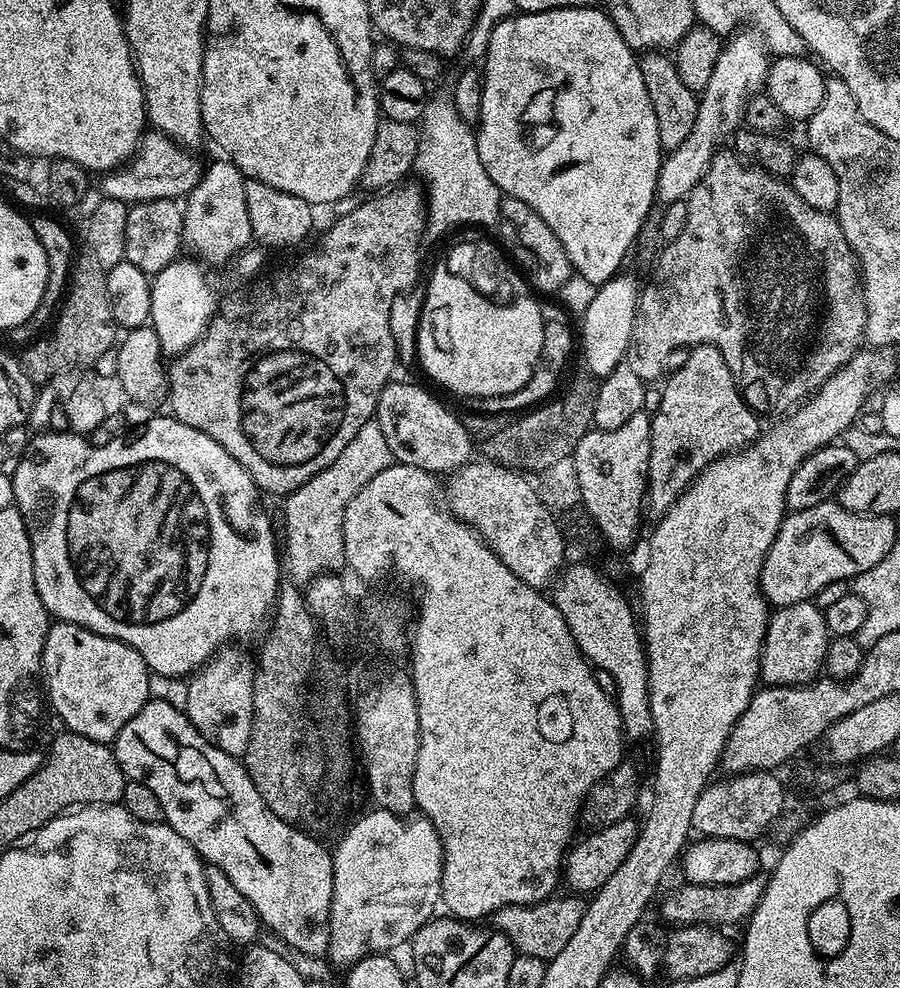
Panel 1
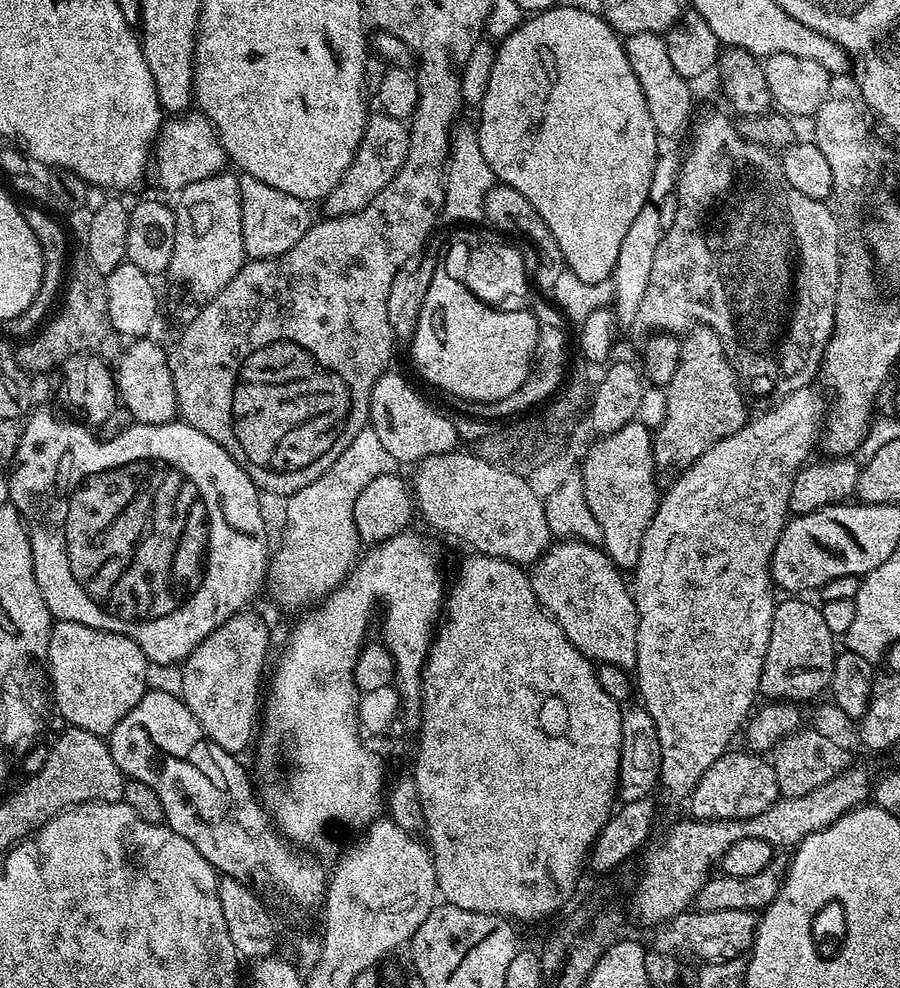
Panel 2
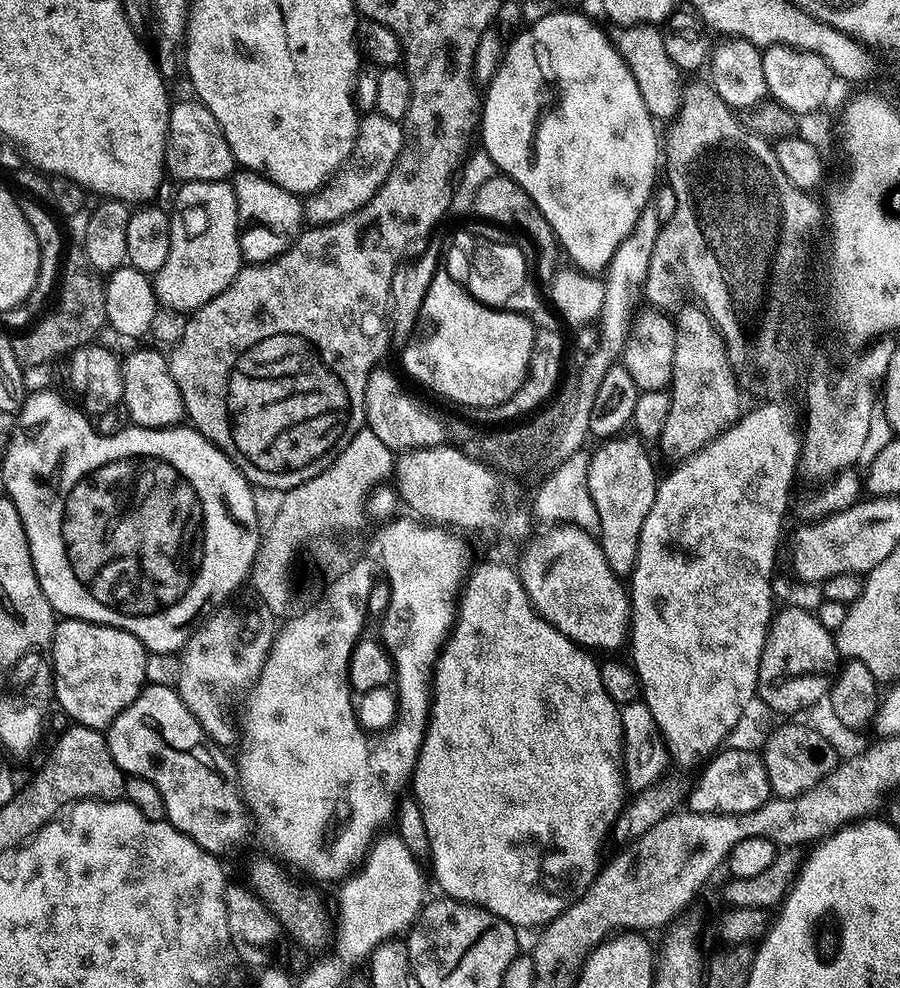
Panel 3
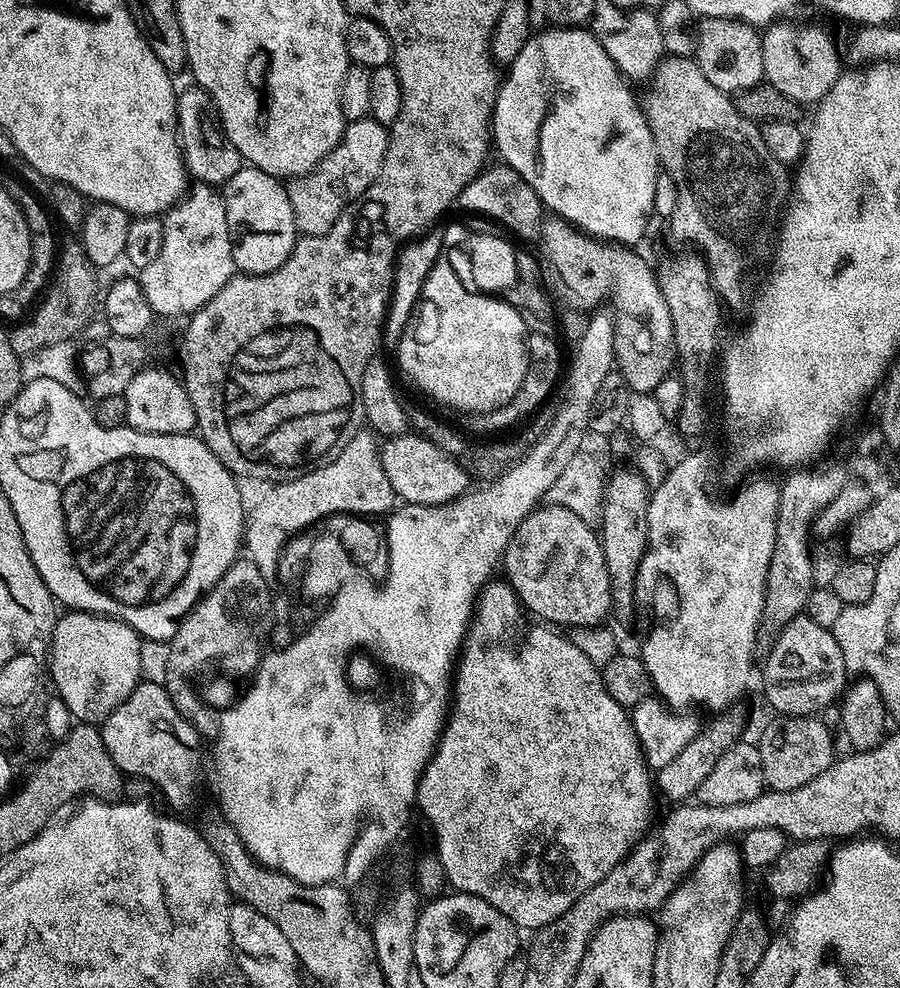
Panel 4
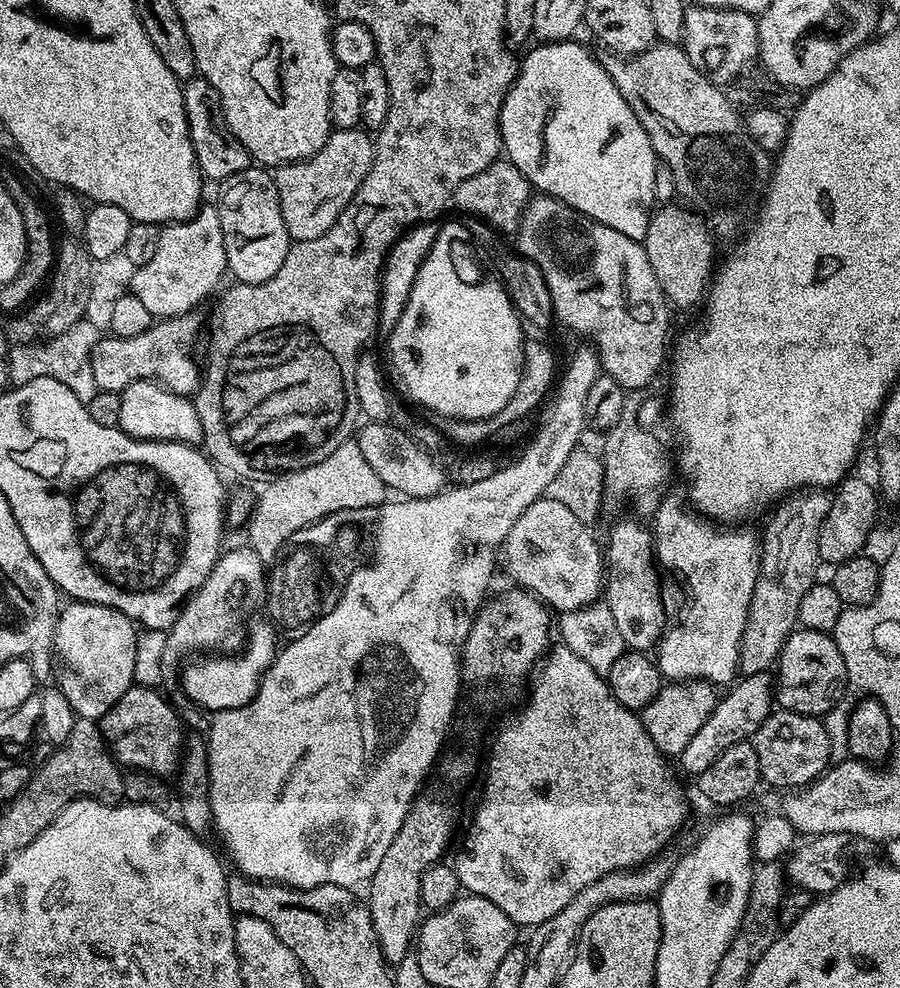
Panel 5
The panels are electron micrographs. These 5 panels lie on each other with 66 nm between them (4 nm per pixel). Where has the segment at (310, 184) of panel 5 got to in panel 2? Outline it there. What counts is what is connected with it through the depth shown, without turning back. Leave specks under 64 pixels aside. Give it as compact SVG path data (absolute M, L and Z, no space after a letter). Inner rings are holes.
M373 111L372 116L367 117L364 125L364 137L342 178L334 190L324 197L322 207L323 215L331 218L333 216L345 216L351 212L362 210L383 190L386 185L398 174L402 162L408 153L408 130L409 125L398 118L390 118L384 112Z

